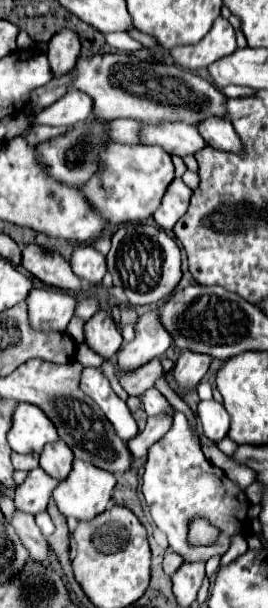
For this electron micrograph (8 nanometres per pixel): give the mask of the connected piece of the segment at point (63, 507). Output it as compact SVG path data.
M76 459L70 475L54 489L52 499L64 517L88 521L108 507L114 485L116 477L112 473Z

